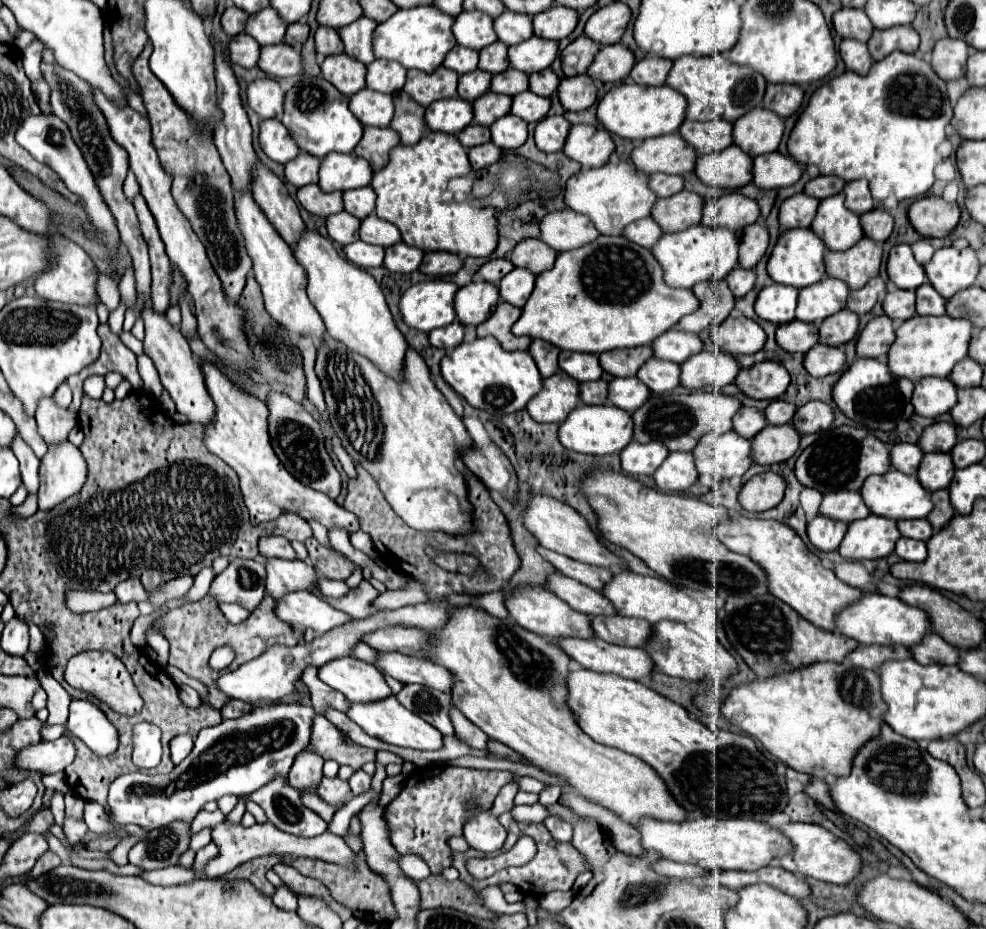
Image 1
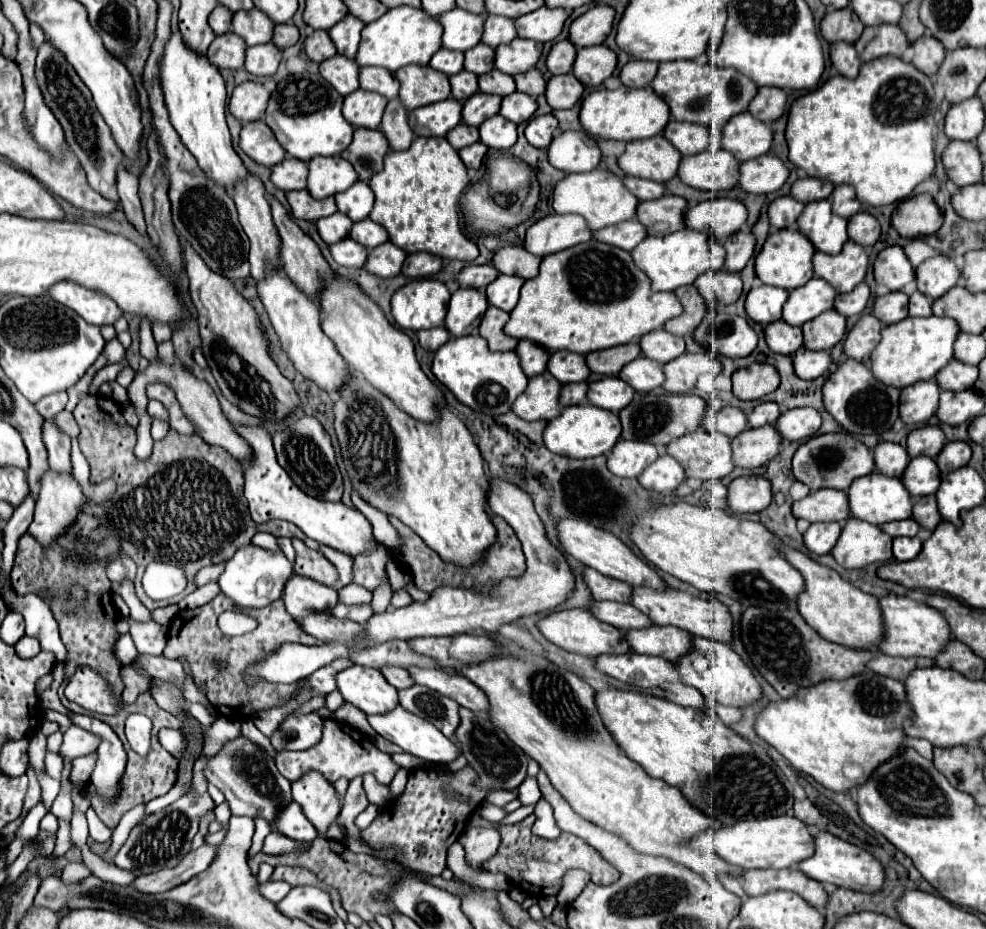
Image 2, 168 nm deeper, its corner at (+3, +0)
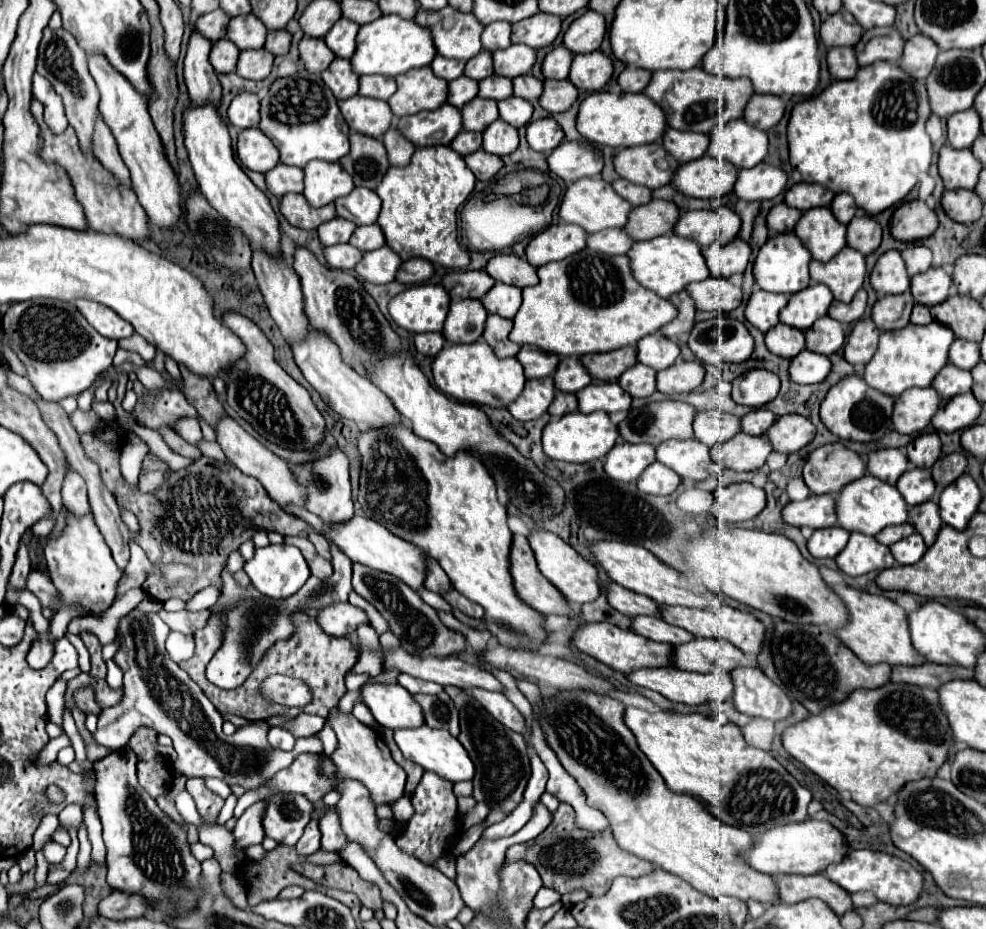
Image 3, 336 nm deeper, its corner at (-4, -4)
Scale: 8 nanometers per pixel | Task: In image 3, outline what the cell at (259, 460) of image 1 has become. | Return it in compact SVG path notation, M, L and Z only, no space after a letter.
M296 504L284 506L284 512L296 516L300 520L306 520L306 524L310 524L318 534L322 534L332 544L336 544L336 548L340 548L352 562L392 574L392 576L400 578L402 582L406 582L412 590L422 588L424 576L426 576L426 556L414 544L410 544L410 542L394 536L390 530L382 528L382 524L378 524L376 520L370 520L364 516L352 516L350 520L340 522L340 524L326 524L320 516L314 516L312 512L308 512L306 508L296 506Z

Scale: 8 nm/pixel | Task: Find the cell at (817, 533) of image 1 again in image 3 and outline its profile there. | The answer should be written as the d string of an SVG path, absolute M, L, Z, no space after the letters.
M840 526L814 530L812 538L808 540L808 550L814 558L834 558L836 554L840 554L844 550L848 536L850 536L850 532L846 532Z

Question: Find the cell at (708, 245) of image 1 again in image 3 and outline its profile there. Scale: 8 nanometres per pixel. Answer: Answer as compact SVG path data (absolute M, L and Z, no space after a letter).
M674 232L658 236L654 240L636 242L630 248L628 258L630 258L634 278L648 290L656 292L660 298L670 298L672 294L684 290L690 282L700 282L710 276L702 248L698 248L694 240L686 240L684 236L674 236Z

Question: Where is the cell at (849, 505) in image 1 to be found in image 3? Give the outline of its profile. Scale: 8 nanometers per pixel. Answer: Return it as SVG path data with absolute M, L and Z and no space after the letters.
M830 494L808 496L800 502L790 502L782 510L784 522L792 526L810 526L810 528L828 528L836 524L836 498Z

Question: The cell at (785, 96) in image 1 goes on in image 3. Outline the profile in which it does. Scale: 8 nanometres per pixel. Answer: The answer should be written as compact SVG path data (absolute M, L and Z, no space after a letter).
M754 94L744 110L744 120L756 128L770 130L776 126L784 116L786 104L780 96L772 94Z

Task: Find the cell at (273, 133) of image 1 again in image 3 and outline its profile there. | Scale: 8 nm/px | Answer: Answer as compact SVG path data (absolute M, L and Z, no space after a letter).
M248 128L238 134L236 152L240 162L248 170L256 170L266 174L270 168L274 168L278 160L278 150L270 142L270 138L260 128Z

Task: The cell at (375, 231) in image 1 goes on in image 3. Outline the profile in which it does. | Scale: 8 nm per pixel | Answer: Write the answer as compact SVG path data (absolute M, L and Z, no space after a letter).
M370 224L370 226L358 226L350 238L350 244L362 252L370 252L382 248L386 244L386 238L382 236L378 224Z

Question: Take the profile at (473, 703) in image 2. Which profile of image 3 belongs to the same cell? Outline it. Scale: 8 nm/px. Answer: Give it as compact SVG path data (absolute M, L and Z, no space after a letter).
M466 688L464 692L468 696L472 696L474 700L478 700L486 708L486 712L492 714L506 728L520 732L520 734L526 732L526 724L524 724L522 714L514 708L514 704L502 692L486 692L482 688Z

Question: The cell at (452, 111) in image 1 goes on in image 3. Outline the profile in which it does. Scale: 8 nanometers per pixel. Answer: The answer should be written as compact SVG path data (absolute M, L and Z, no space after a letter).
M442 104L438 110L402 116L398 130L414 146L450 144L462 130L462 114L452 104Z

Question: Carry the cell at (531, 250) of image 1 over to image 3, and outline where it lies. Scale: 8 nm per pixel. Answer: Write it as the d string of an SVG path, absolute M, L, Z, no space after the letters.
M496 254L488 262L486 272L490 276L494 276L498 282L514 284L518 288L526 288L526 286L538 284L536 268L528 260L518 258L514 254Z

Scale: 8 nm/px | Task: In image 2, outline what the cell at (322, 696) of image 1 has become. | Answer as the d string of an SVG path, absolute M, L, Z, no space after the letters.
M345 704L345 706L341 706L341 708L335 712L335 720L345 722L345 724L357 728L357 730L369 734L371 738L377 736L377 732L375 732L375 730L369 726L369 722L367 722L367 714L361 712L359 708L355 708L353 704Z

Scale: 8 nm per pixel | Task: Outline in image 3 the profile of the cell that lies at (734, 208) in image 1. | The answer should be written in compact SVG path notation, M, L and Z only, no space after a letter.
M722 206L718 210L692 210L682 214L674 226L674 232L706 248L712 242L728 244L738 236L740 226L740 216L734 210Z

